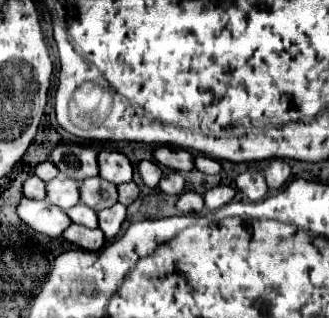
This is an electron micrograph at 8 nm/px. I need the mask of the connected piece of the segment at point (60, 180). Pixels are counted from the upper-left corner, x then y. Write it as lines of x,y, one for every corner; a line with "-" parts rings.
59,175
57,179
47,183
47,199
63,211
69,211
79,203
79,183
75,179

